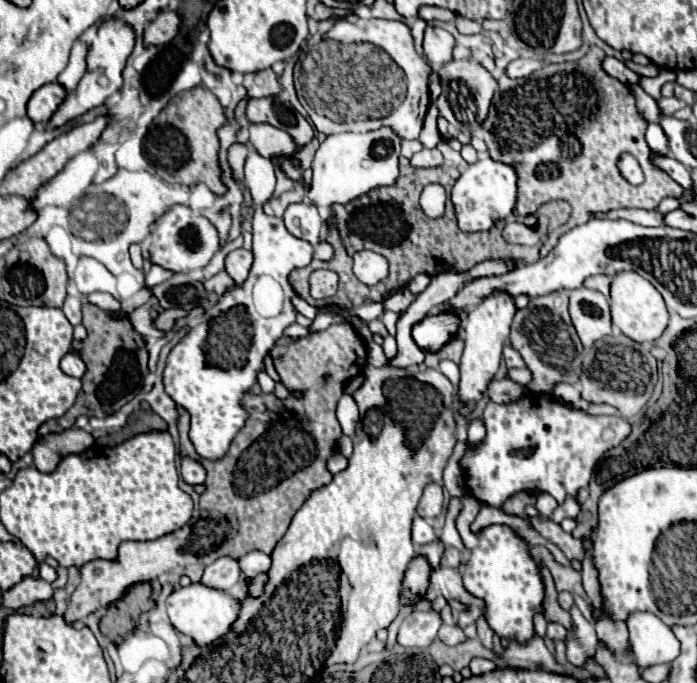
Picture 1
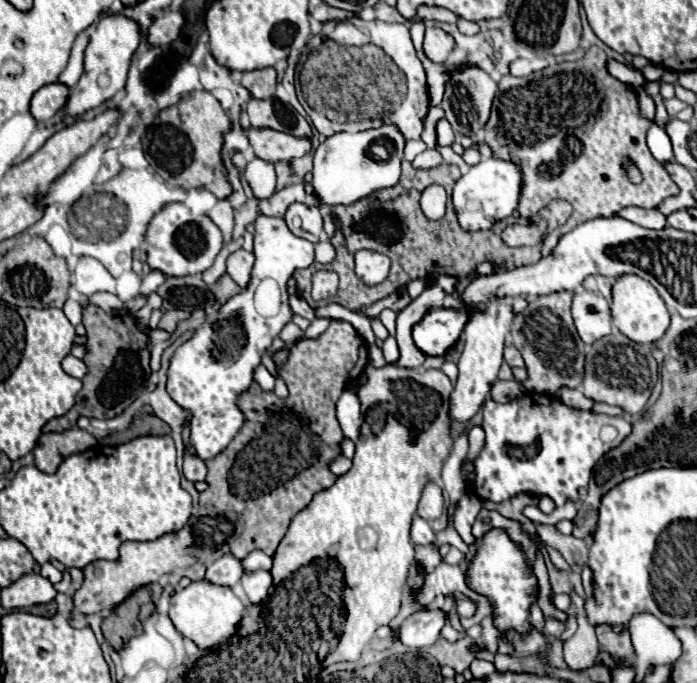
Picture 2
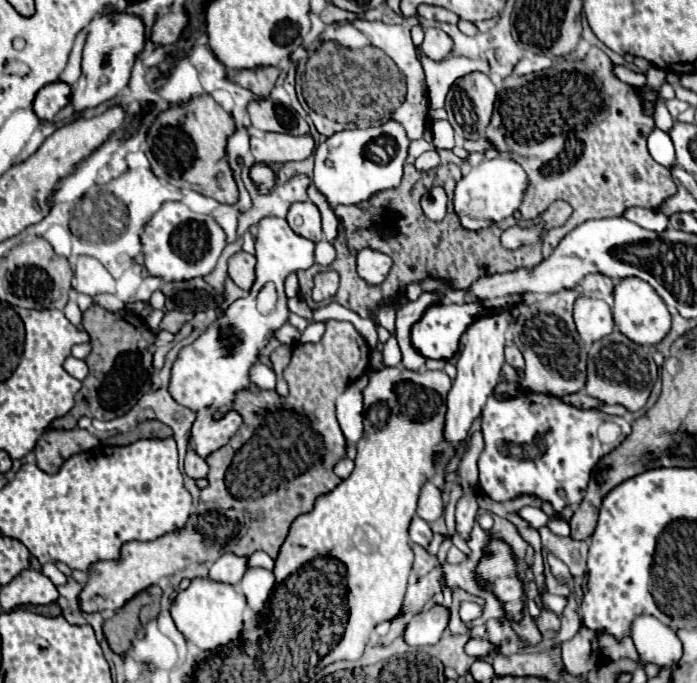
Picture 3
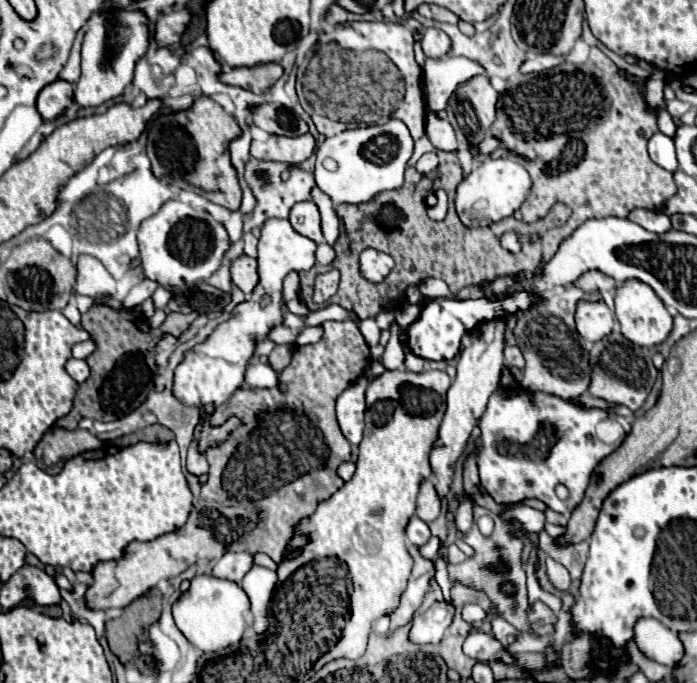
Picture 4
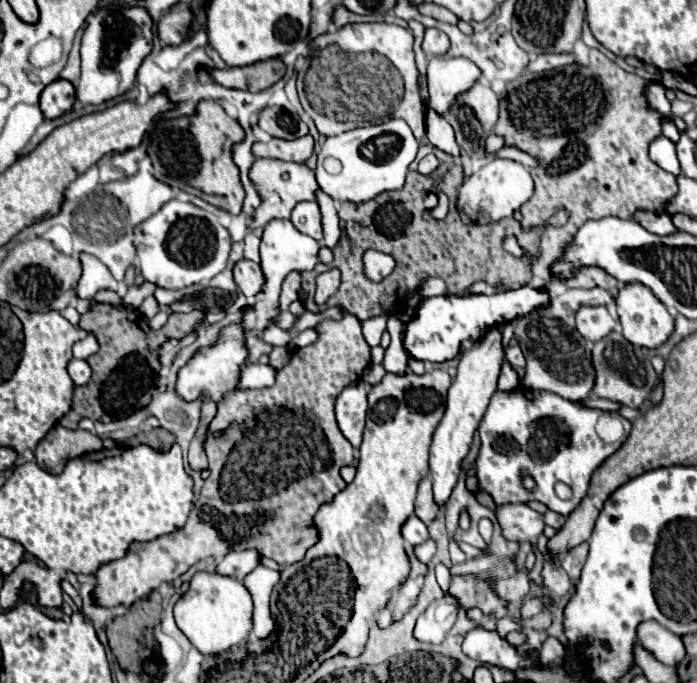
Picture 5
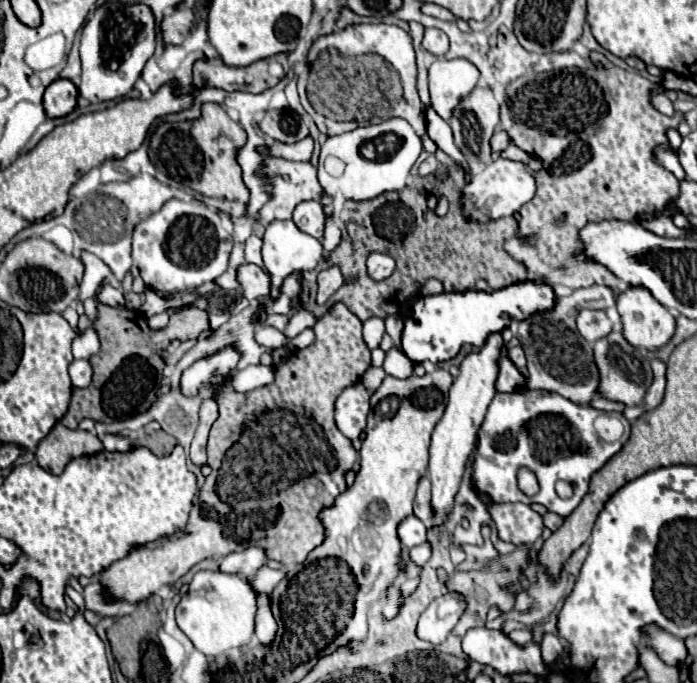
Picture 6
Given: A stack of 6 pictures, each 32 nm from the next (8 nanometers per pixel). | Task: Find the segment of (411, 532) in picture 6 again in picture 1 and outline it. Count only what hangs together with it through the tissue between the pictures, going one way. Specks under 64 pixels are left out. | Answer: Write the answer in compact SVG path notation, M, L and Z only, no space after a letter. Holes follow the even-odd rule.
M414 516L414 524L412 524L412 542L414 544L428 544L436 540L436 532L434 528L420 516Z

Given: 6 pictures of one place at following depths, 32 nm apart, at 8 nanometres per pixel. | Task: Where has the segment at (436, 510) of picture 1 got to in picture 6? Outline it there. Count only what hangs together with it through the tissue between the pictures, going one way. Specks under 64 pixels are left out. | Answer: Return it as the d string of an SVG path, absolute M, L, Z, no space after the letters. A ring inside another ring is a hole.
M422 476L420 482L418 482L418 492L416 492L416 498L414 498L414 516L420 518L426 526L430 524L430 518L432 518L430 480L426 476Z

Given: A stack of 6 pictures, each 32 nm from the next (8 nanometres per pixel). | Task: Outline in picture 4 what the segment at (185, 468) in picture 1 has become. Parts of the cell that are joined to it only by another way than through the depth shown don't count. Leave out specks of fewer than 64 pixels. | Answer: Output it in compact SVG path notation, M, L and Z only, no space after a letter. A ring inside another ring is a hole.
M192 440L190 448L188 448L186 468L188 468L188 472L198 474L198 476L200 476L200 474L204 474L204 472L208 472L208 462L206 462L206 456L200 452L200 448L198 448L196 440Z

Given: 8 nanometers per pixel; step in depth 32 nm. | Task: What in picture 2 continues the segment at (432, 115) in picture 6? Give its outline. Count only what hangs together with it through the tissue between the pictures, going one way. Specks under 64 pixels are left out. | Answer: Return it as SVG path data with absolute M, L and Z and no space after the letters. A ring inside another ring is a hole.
M446 118L438 120L438 124L436 124L436 138L438 138L438 146L452 146L454 144L454 130L448 124Z

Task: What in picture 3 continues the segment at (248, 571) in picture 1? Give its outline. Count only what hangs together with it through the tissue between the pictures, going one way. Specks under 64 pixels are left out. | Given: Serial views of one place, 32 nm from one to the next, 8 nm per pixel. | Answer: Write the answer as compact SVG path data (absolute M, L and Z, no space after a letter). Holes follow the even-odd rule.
M254 552L254 554L250 556L250 560L248 560L248 566L250 566L250 568L252 568L252 566L260 566L260 568L272 570L272 568L274 568L274 560L272 560L268 554L264 554L264 552Z

